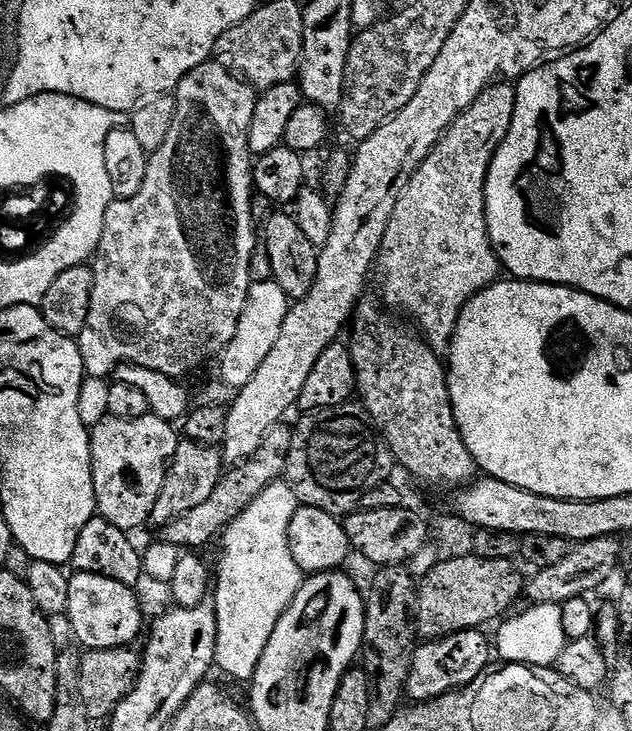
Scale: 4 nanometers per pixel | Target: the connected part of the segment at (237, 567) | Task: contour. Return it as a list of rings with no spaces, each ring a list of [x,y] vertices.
[[[277,482],[266,486],[231,526],[232,564],[222,565],[220,573],[215,573],[214,603],[218,622],[215,667],[232,680],[252,681],[274,626],[303,584],[304,573],[290,554],[288,537],[290,522],[301,506],[292,487]]]

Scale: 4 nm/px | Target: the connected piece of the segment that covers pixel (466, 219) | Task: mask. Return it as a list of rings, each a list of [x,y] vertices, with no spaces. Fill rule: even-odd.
[[[497,82],[478,94],[472,105],[445,130],[422,166],[418,166],[410,178],[406,190],[402,190],[402,198],[398,198],[398,206],[394,206],[394,214],[390,214],[386,238],[382,238],[378,276],[380,272],[380,288],[384,291],[385,300],[383,303],[389,309],[397,308],[405,312],[400,314],[415,325],[419,335],[424,337],[424,341],[435,352],[441,354],[447,353],[452,345],[454,326],[466,302],[470,302],[474,294],[486,290],[502,276],[500,260],[494,254],[486,226],[484,187],[490,162],[512,128],[515,109],[516,90],[511,83]]]

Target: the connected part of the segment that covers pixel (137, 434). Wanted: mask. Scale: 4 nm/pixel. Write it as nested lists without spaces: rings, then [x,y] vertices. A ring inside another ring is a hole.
[[[154,415],[123,420],[109,416],[90,430],[92,438],[92,481],[99,515],[123,532],[147,525],[152,519],[154,502],[164,485],[172,456],[182,439],[169,421]]]

